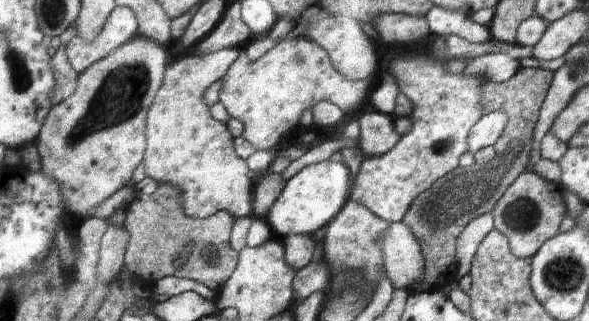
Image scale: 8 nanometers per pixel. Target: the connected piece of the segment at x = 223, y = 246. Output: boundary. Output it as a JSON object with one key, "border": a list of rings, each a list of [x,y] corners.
{"border":[[[161,184],[148,195],[137,192],[125,210],[123,224],[129,230],[131,240],[124,261],[135,264],[135,276],[147,278],[147,282],[155,282],[167,276],[187,278],[201,282],[218,296],[237,270],[241,258],[229,244],[235,220],[227,211],[197,219],[187,216],[183,207],[182,189],[175,184]]]}

